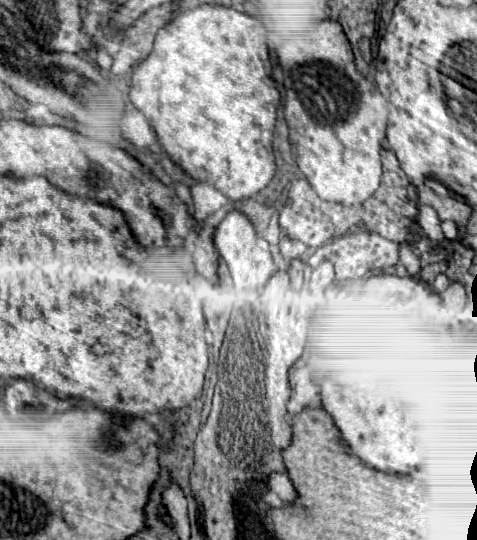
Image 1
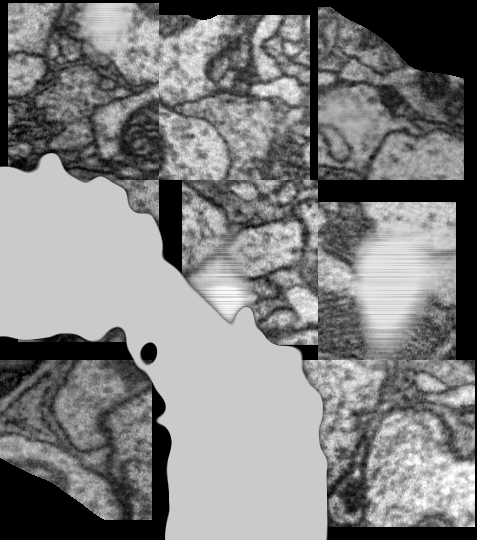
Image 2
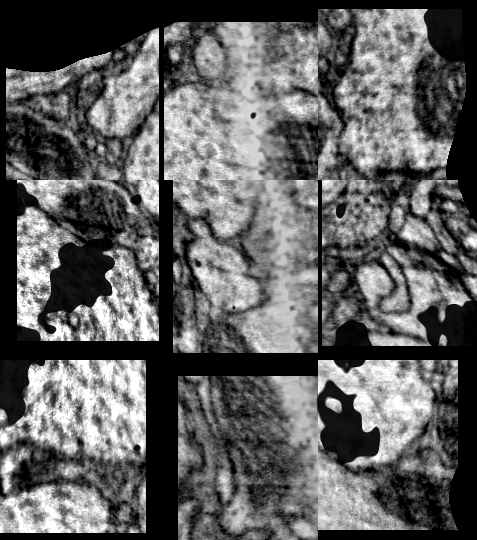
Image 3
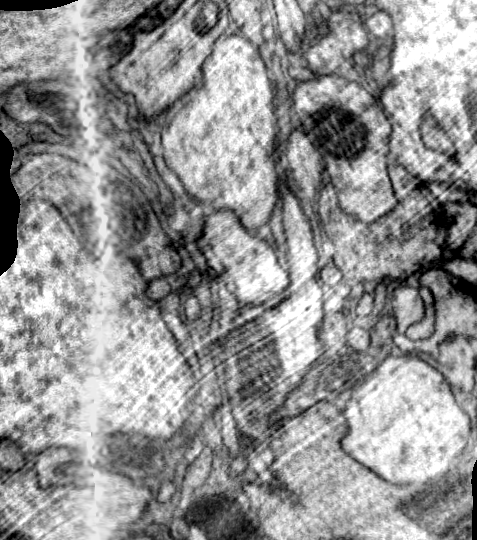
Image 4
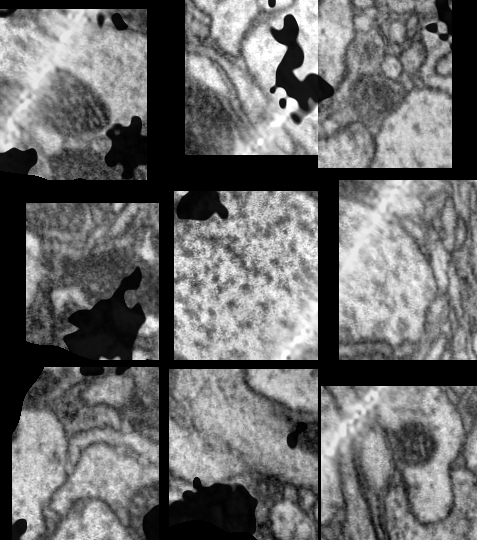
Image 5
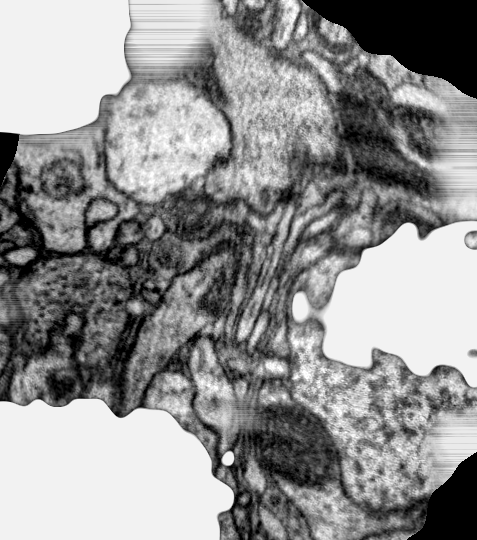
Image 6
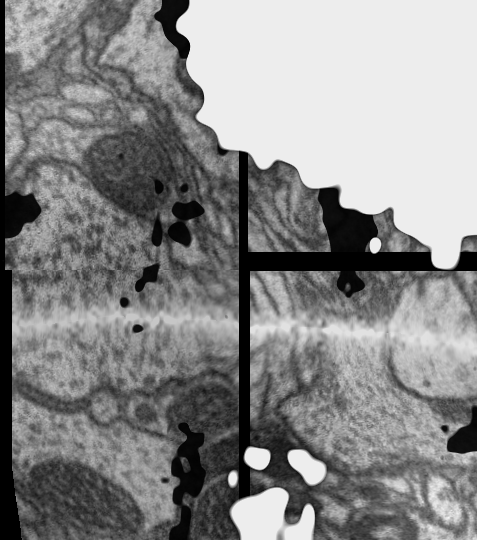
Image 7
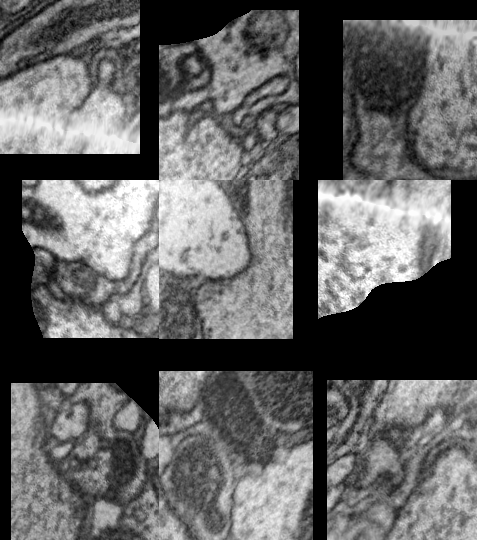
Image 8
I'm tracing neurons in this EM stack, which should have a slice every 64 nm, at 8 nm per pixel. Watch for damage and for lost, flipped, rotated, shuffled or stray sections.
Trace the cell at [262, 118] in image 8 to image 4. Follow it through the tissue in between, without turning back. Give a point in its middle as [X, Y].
[385, 329]

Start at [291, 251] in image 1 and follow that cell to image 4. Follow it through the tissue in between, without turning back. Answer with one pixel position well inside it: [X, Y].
[330, 275]

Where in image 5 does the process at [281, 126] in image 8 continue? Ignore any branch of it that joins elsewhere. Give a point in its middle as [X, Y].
[392, 68]

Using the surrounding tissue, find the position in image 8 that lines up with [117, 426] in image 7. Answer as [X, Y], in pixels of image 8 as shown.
[244, 539]

